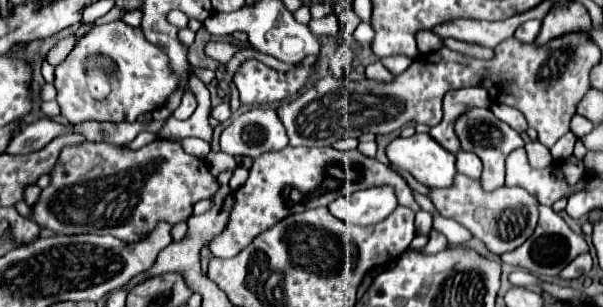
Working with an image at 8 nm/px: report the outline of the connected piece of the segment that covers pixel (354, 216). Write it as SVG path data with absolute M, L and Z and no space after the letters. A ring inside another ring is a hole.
M378 186L336 198L328 208L336 218L342 218L348 224L370 226L388 218L392 210L398 208L398 198L392 186Z

